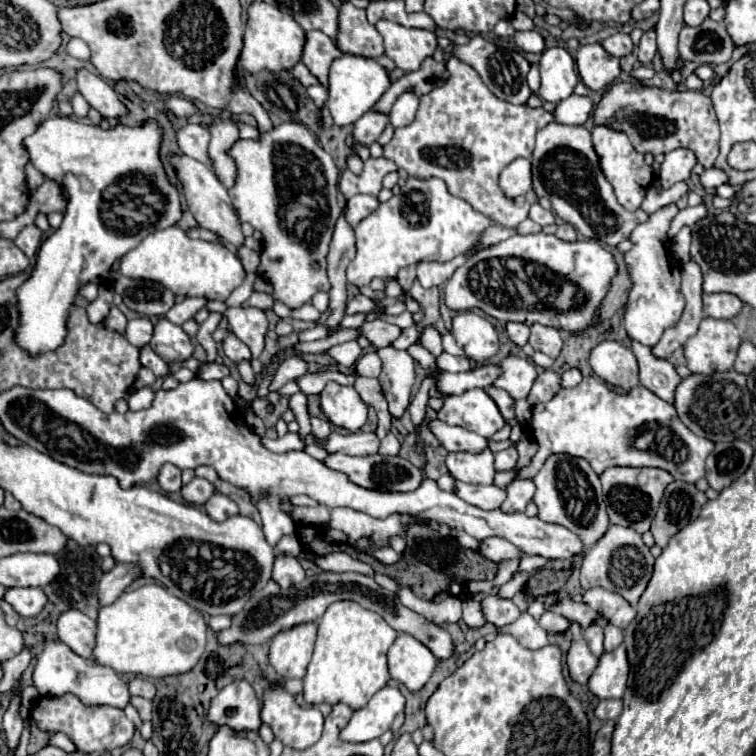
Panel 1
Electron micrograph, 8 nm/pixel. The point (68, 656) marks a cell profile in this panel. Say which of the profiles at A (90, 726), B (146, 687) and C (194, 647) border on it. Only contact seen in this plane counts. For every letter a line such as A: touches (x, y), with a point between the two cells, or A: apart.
A: touches (82, 701)
B: touches (128, 690)
C: touches (108, 667)

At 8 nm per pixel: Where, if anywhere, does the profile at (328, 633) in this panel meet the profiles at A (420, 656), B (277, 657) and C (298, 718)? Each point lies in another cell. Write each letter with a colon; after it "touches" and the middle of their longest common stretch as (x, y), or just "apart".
A: touches (387, 656)
B: touches (313, 650)
C: touches (309, 704)

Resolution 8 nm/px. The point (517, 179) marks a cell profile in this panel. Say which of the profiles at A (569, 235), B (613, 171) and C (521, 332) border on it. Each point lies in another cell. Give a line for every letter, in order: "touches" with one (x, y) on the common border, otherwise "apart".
A: apart
B: apart
C: apart

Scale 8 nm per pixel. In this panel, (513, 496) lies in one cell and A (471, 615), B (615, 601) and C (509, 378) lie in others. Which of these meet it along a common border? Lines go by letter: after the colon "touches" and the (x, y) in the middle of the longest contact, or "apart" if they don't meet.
A: apart
B: apart
C: apart

